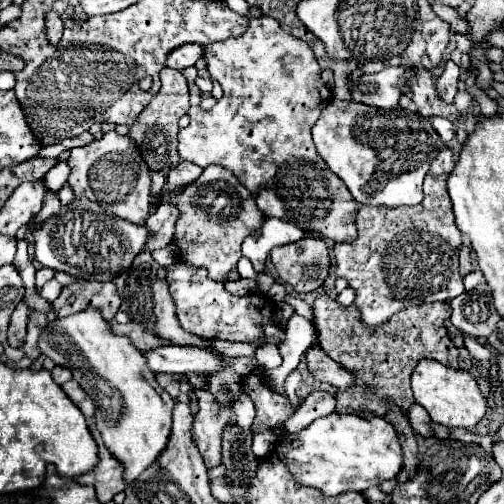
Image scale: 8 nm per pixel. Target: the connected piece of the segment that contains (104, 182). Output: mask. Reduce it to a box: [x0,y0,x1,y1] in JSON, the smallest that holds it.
[68,131,150,225]

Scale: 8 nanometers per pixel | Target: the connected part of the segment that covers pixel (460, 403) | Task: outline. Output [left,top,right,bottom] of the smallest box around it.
[412,359,486,429]

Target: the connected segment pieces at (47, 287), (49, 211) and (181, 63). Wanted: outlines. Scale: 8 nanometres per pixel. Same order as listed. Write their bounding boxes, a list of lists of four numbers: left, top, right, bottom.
[[40,279,62,303],[34,195,60,227],[166,43,202,69]]

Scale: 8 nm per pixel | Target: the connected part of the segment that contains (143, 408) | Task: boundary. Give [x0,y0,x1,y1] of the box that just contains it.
[40,309,190,485]

